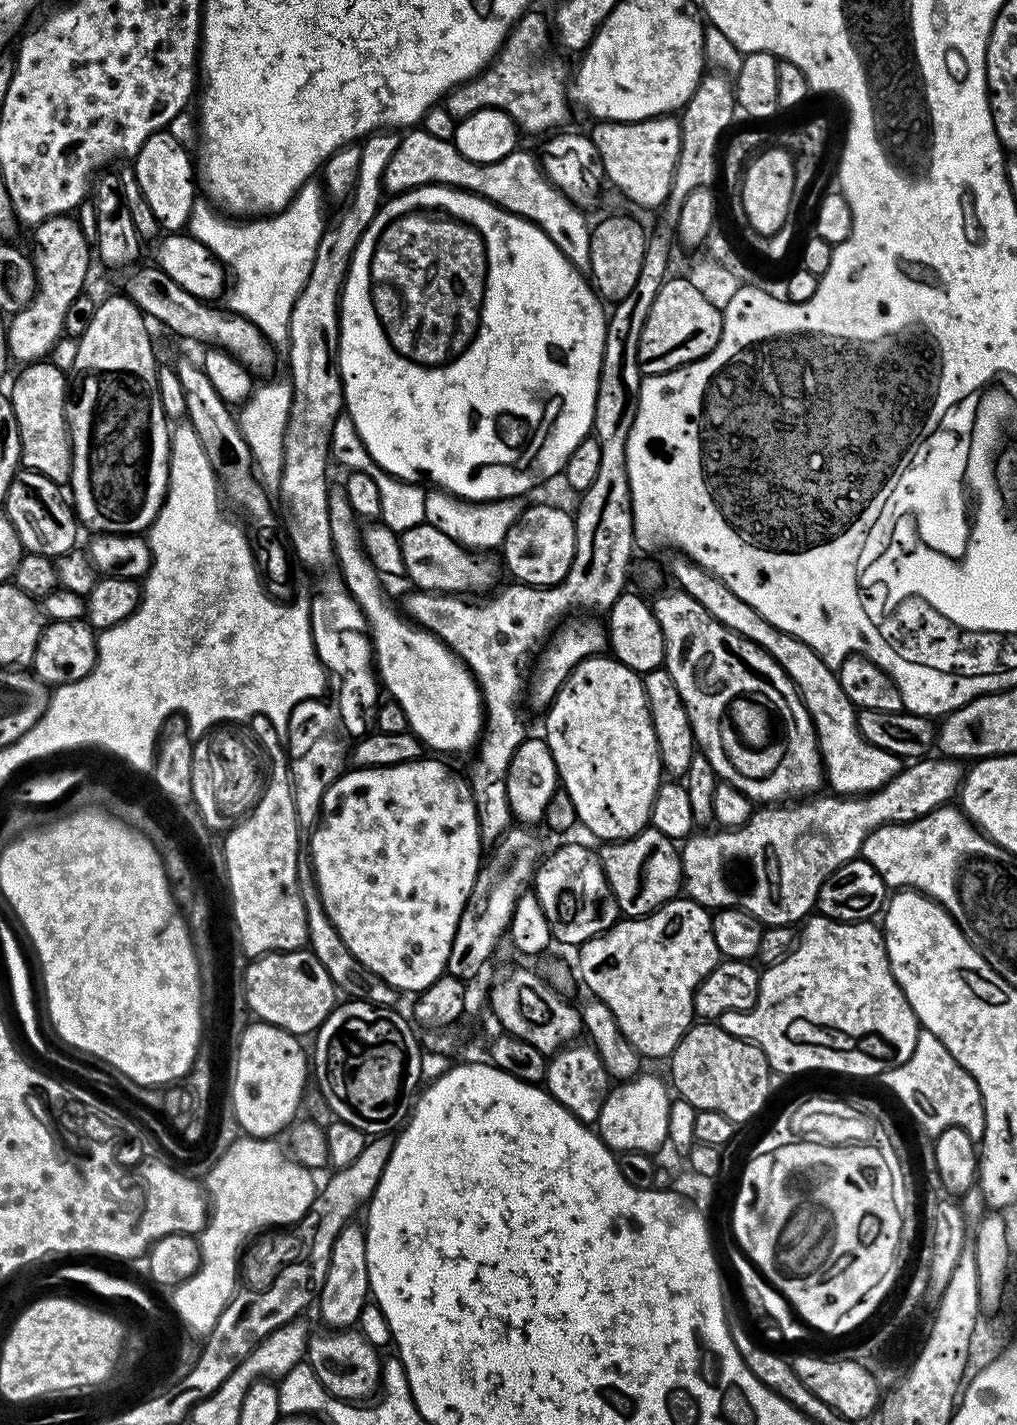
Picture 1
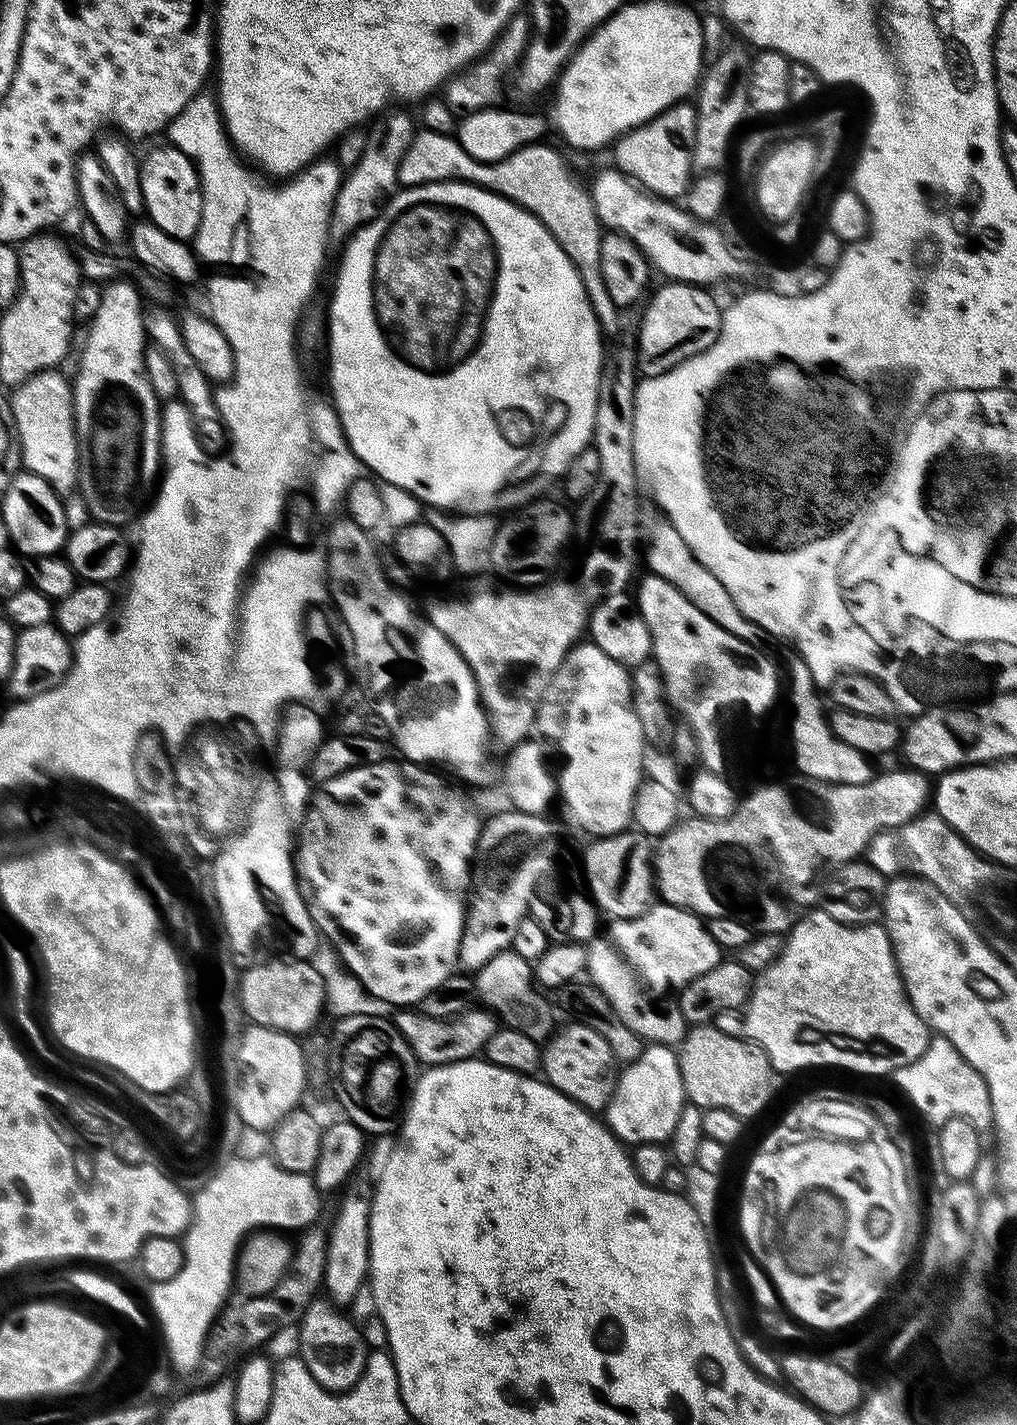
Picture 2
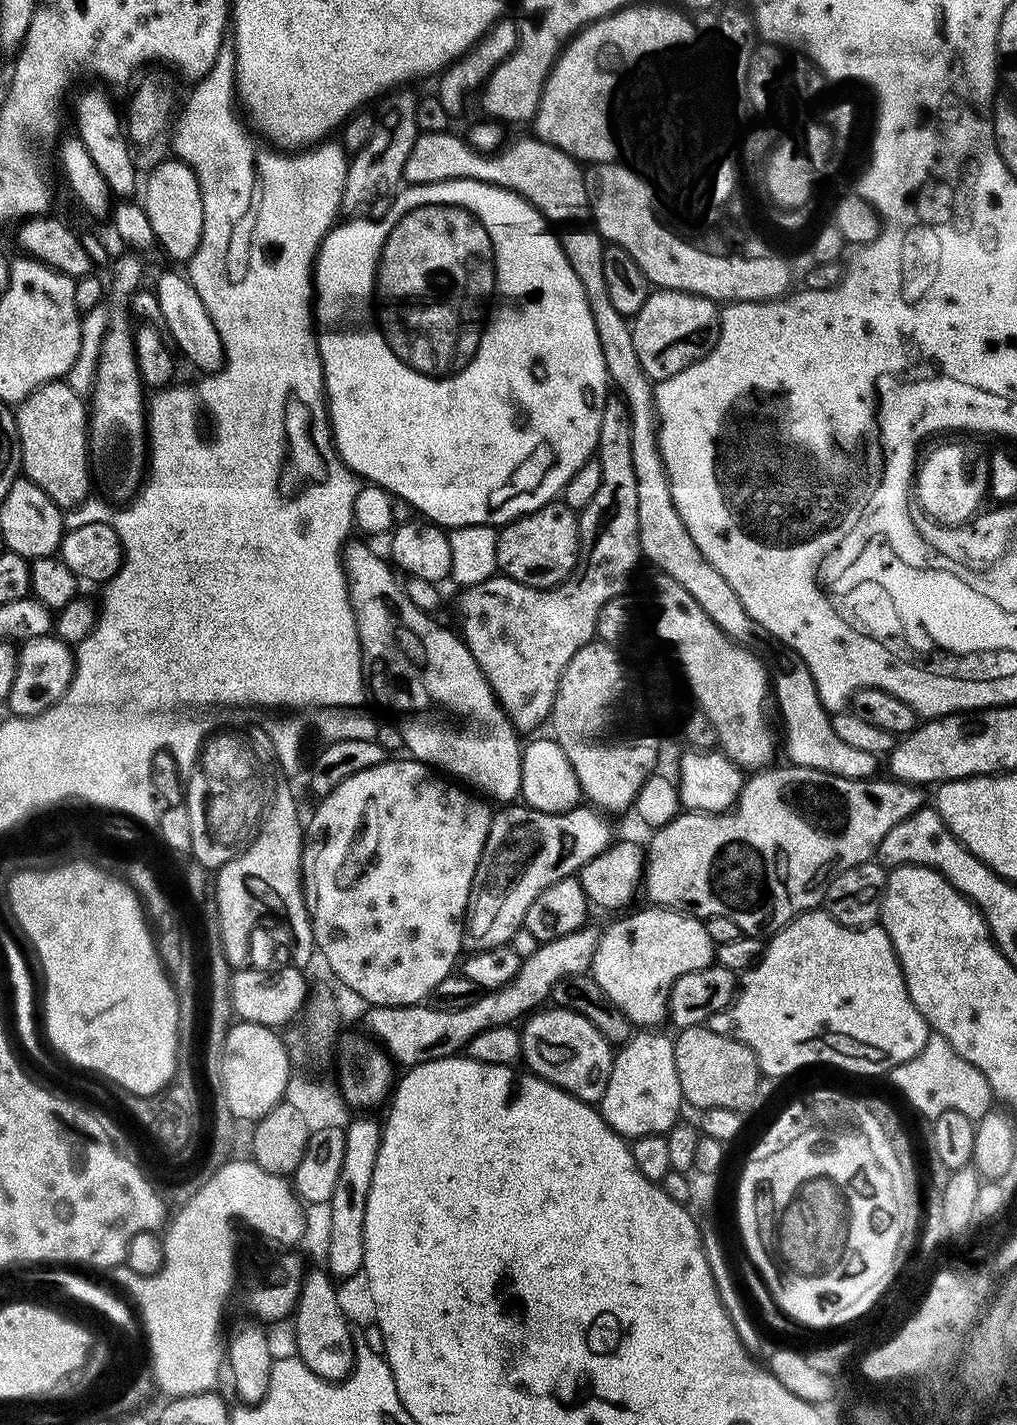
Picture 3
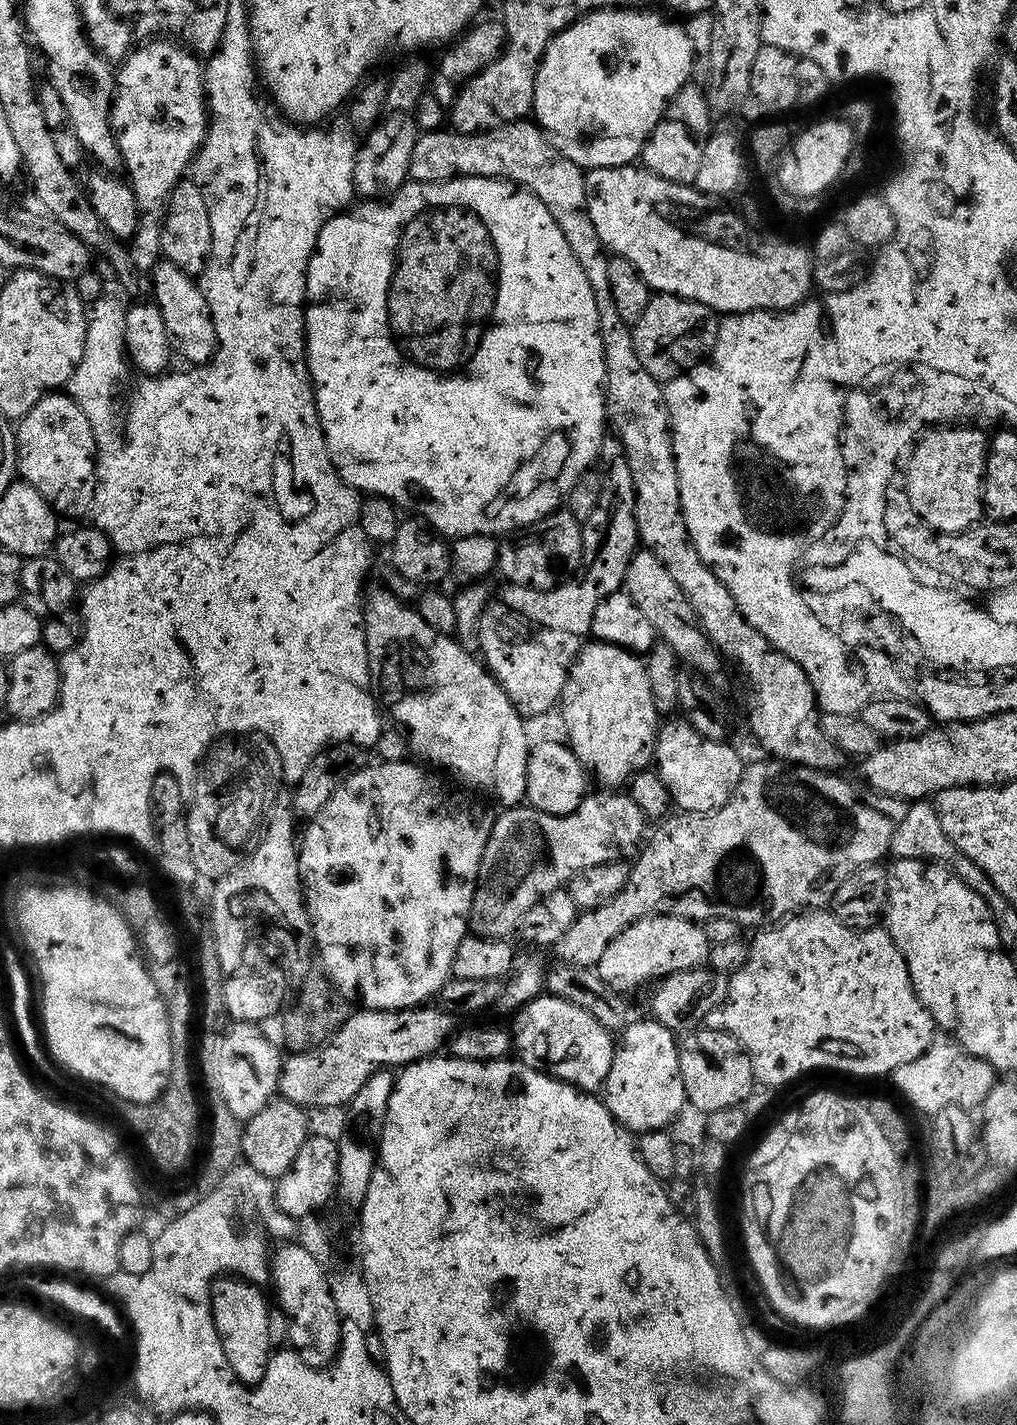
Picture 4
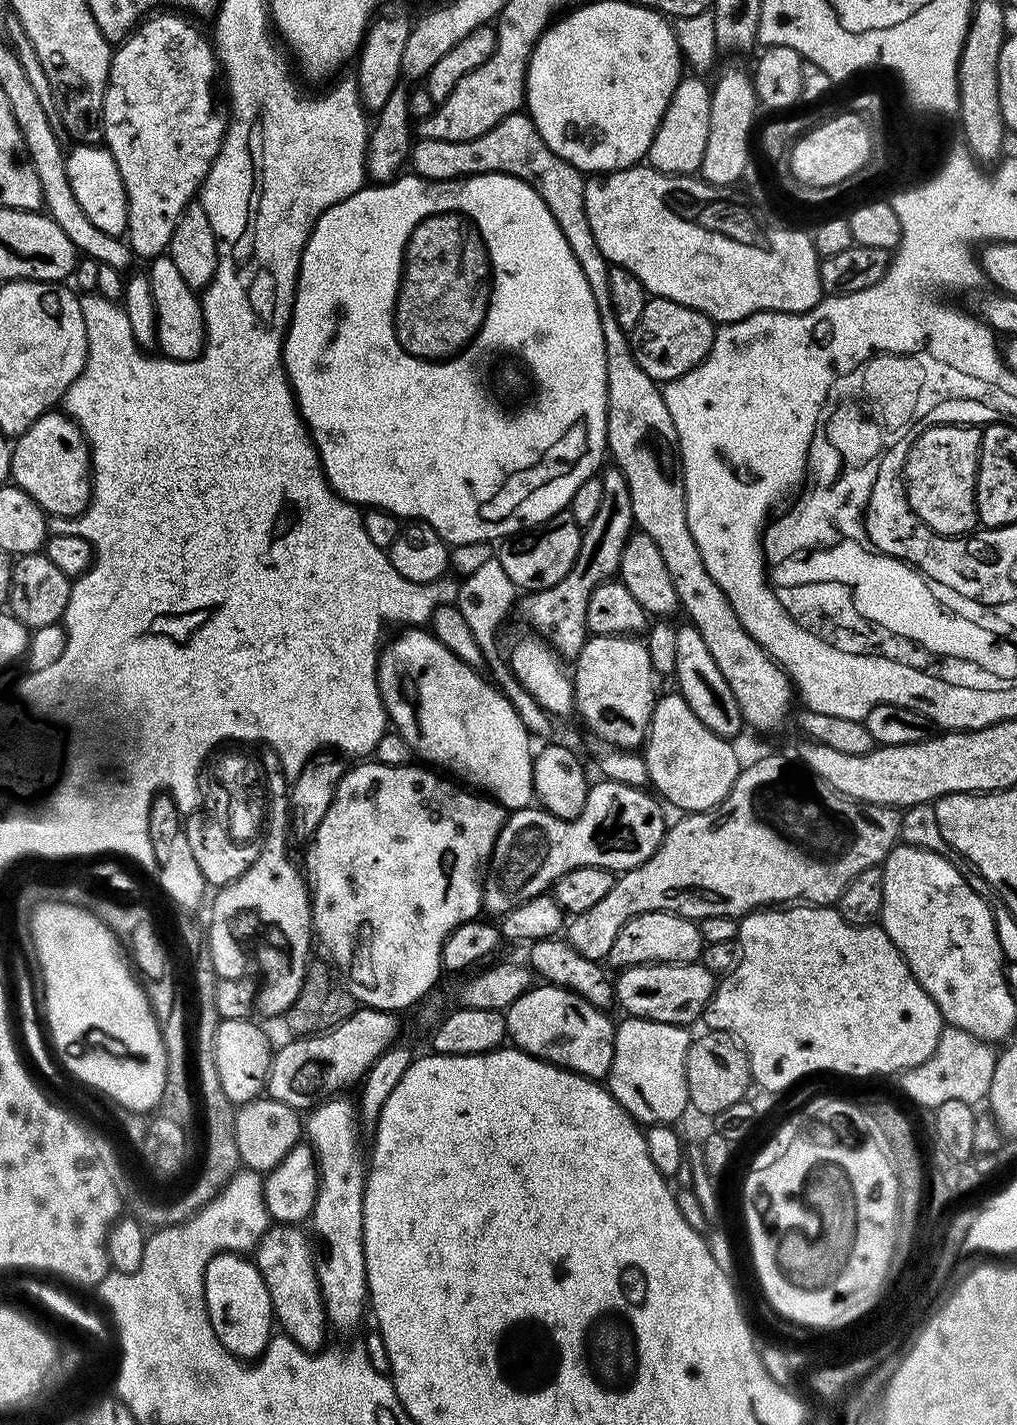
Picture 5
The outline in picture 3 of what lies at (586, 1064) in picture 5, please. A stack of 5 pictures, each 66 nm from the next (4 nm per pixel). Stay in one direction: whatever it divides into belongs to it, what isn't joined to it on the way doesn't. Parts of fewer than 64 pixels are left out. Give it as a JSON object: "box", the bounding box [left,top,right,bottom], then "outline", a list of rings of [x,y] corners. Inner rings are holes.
{"box":[519,1006,614,1105],"outline":[[[555,1006],[531,1013],[523,1024],[519,1033],[520,1050],[523,1062],[528,1063],[525,1064],[527,1071],[541,1080],[550,1081],[554,1087],[570,1093],[584,1104],[599,1105],[610,1082],[614,1055],[613,1045],[608,1039],[598,1034],[582,1014]]]}

